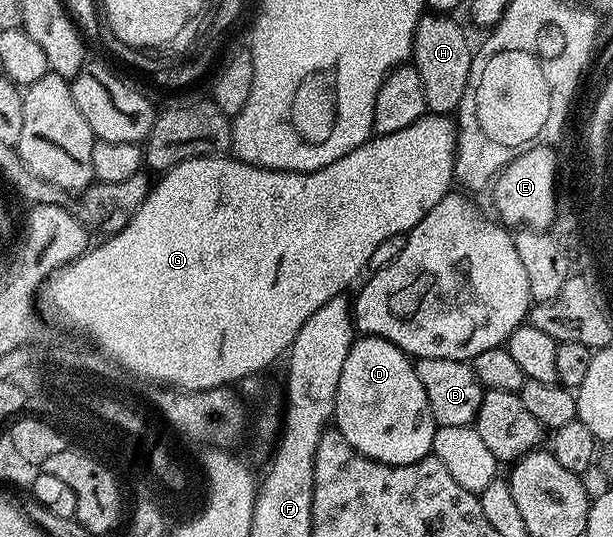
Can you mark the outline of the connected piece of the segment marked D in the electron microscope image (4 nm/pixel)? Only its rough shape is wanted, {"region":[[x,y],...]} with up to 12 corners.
{"region":[[359,336],[332,418],[385,465],[431,456],[436,422],[410,354]]}

